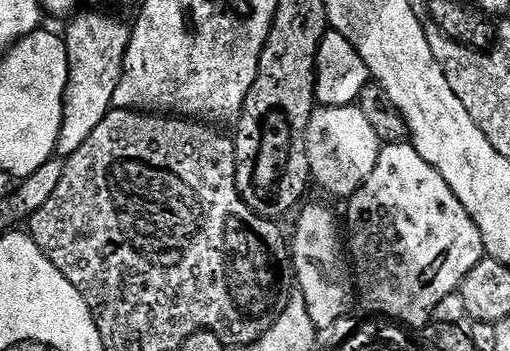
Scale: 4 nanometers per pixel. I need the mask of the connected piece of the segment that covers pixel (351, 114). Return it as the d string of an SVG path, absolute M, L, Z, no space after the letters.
M356 104L314 108L307 123L307 159L312 180L316 184L318 181L333 197L348 199L363 187L367 175L379 163L381 146L370 120Z

